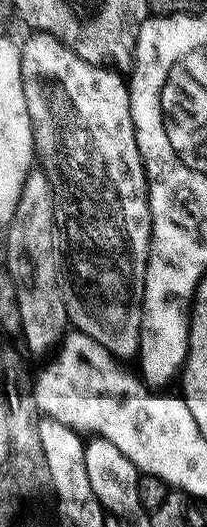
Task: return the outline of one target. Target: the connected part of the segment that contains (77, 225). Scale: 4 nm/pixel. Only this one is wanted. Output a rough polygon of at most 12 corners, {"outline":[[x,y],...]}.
{"outline":[[35,32],[20,75],[70,325],[137,358],[150,258],[130,90]]}

